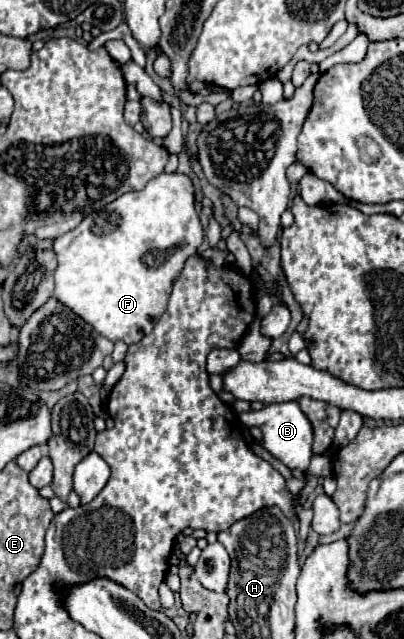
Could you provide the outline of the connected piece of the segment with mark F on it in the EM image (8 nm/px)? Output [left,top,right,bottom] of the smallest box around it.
[52,172,204,344]

